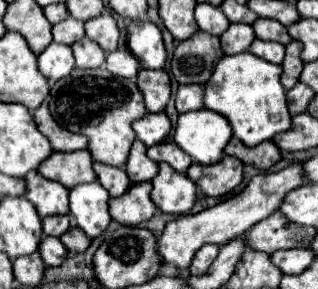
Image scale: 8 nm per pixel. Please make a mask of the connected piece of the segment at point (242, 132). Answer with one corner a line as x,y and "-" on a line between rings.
250,52
222,56
210,80
204,84
204,106
222,114
230,122
234,136
248,146
272,140
274,134
286,132
290,128
286,90
280,86
280,72
282,66
260,60

